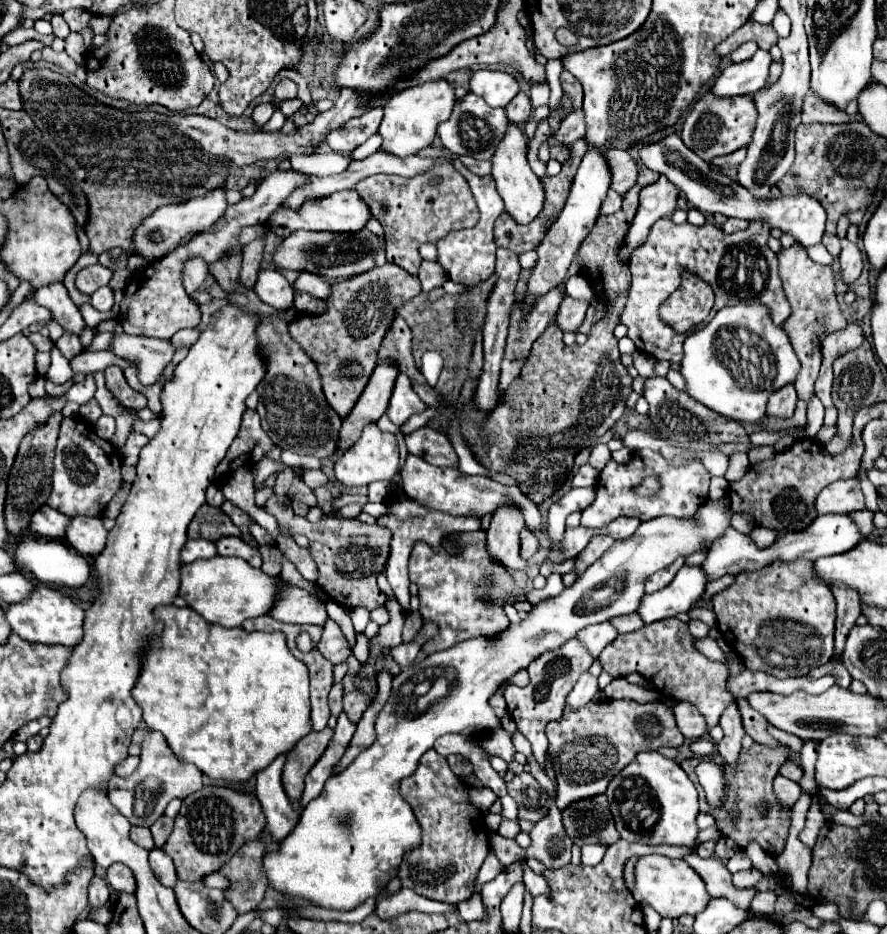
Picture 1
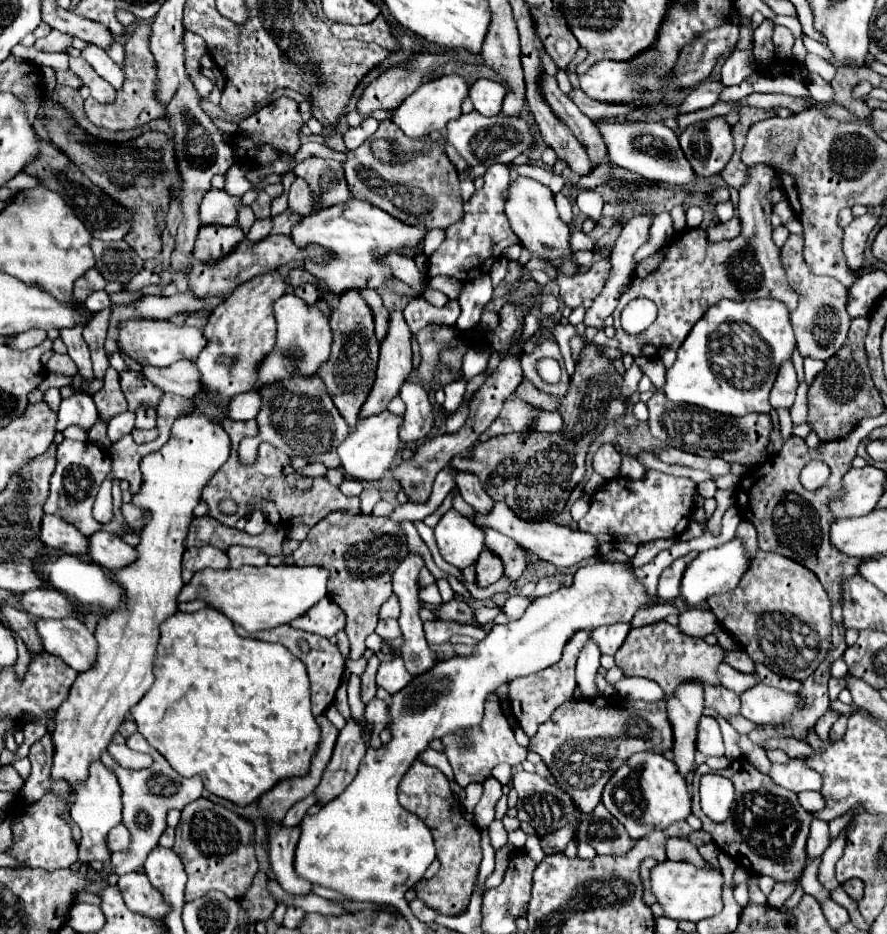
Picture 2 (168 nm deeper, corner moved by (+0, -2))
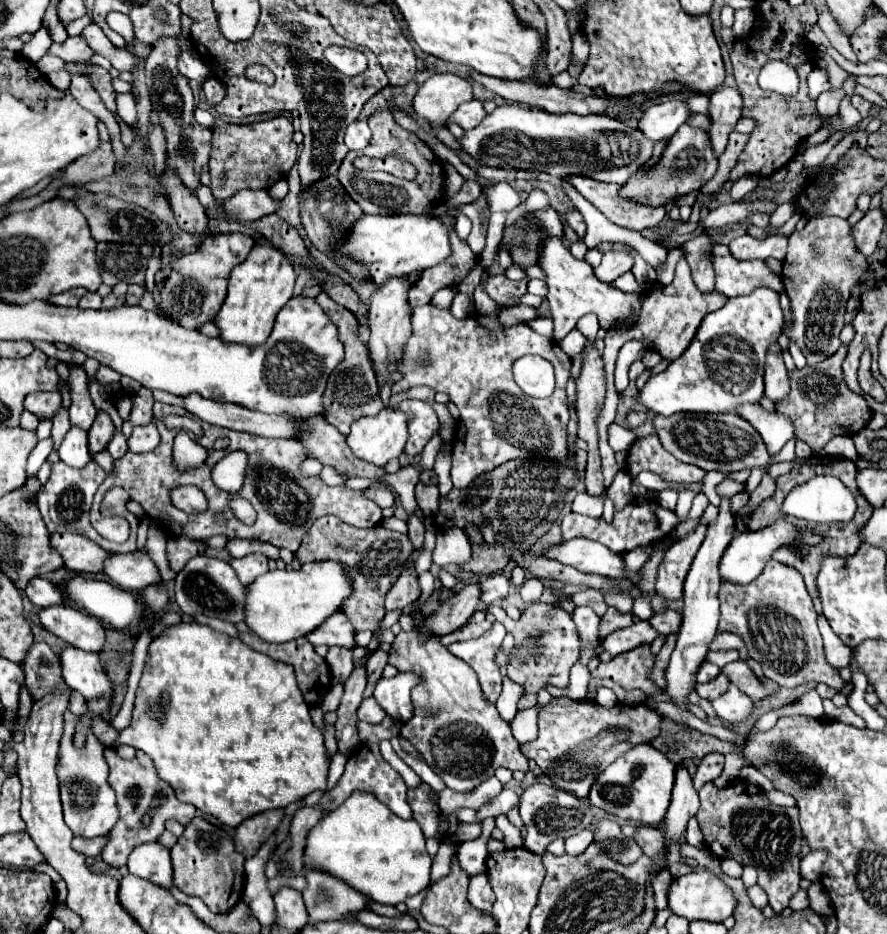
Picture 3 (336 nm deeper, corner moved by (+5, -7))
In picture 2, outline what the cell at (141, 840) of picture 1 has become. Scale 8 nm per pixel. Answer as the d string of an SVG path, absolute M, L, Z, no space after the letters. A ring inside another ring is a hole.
M123 825L115 827L115 829L109 833L109 847L111 847L111 851L127 849L127 847L129 847L129 841L131 841L129 831L127 831Z

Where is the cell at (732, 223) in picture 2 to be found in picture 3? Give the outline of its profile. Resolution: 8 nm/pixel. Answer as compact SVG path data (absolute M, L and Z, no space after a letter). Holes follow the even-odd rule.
M700 234L682 244L686 252L686 262L692 270L692 280L700 292L714 290L714 270L710 262L710 248L716 244L714 234Z

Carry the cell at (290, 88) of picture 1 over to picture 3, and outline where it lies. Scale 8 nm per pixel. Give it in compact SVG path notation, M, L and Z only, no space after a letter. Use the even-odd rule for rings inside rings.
M284 116L264 120L264 122L254 122L254 124L242 124L242 126L224 122L222 118L216 118L214 126L212 126L212 150L210 150L210 178L212 178L210 190L212 190L214 198L224 202L224 200L232 198L236 192L244 190L244 188L270 188L278 180L286 178L290 168L294 166L294 162L298 158L298 146L294 144L292 134L294 134L292 122ZM222 174L226 174L226 184L224 186L218 182L218 178Z

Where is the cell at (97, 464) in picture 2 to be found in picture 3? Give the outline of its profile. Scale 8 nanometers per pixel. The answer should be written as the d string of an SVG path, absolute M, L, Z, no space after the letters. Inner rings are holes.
M92 460L88 462L82 470L78 468L70 468L66 466L64 462L56 462L52 464L52 474L50 474L50 480L46 482L46 486L42 486L42 490L36 494L36 502L38 502L38 508L40 508L40 514L46 522L46 528L48 532L78 532L86 538L92 538L94 542L98 542L104 550L108 552L114 552L114 554L126 554L126 552L136 552L136 528L138 528L138 518L126 510L126 502L120 506L120 514L128 518L130 526L132 526L132 534L128 538L126 544L114 544L106 538L102 538L100 534L96 534L96 530L92 528L90 520L88 520L88 512L90 512L90 504L92 504L92 498L94 498L94 492L98 490L98 486L104 482L106 478L106 472Z

